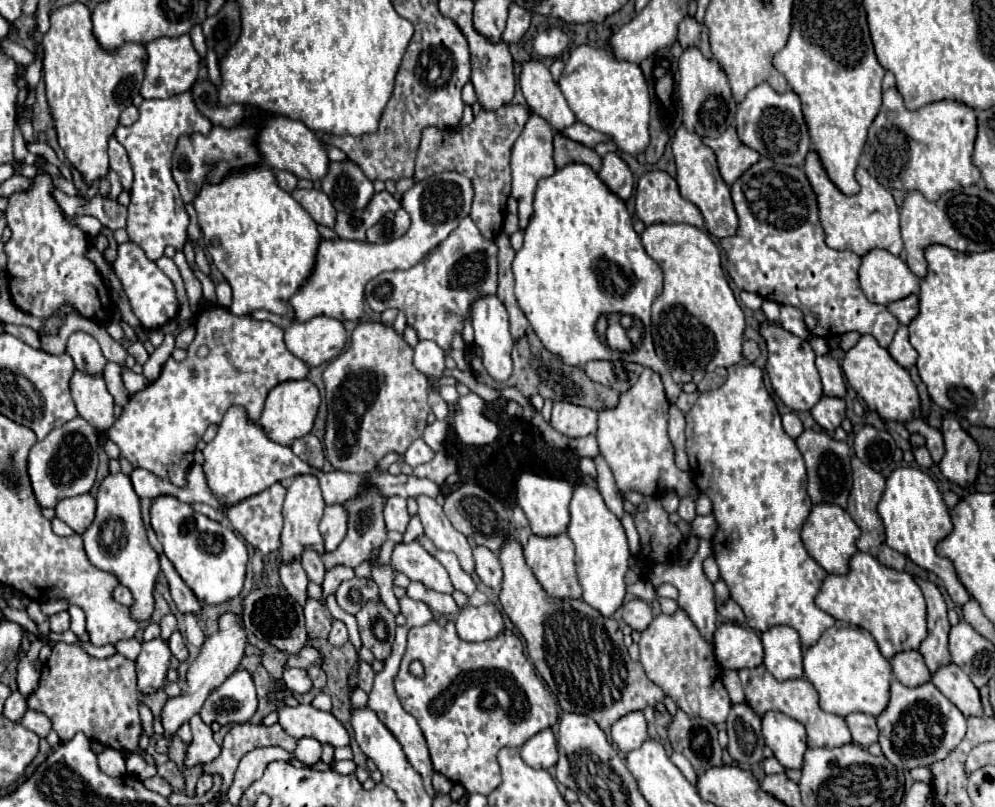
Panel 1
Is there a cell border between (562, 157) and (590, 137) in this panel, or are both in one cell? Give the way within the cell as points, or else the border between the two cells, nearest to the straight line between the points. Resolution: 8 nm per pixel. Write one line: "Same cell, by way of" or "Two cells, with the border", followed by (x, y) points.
Two cells, with the border (562, 133), (564, 133), (565, 136), (571, 138), (571, 140), (576, 140), (577, 142), (581, 142), (581, 144), (588, 146), (589, 148), (595, 149)

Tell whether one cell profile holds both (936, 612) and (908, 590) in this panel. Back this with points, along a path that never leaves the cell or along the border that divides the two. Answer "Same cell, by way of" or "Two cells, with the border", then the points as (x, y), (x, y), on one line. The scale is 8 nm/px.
Two cells, with the border (914, 577), (915, 582), (917, 582), (923, 593), (927, 613), (926, 638), (921, 642), (918, 650)

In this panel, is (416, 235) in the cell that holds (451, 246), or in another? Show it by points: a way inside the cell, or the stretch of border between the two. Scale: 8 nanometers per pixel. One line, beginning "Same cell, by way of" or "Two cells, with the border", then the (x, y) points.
Two cells, with the border (364, 295), (365, 286), (375, 276), (383, 272), (412, 268), (427, 256), (435, 246), (443, 242), (457, 228), (459, 222), (464, 217), (470, 215)

